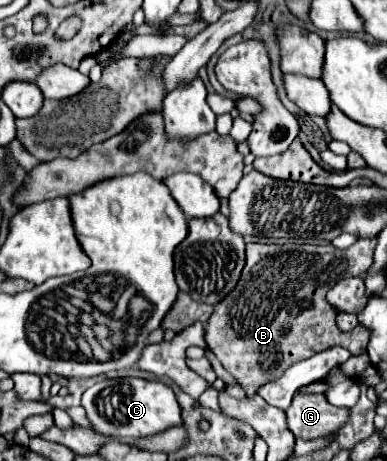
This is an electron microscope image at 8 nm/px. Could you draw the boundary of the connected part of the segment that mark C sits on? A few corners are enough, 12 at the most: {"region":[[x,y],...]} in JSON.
{"region":[[116,377],[84,391],[96,433],[140,439],[184,423],[168,385]]}

